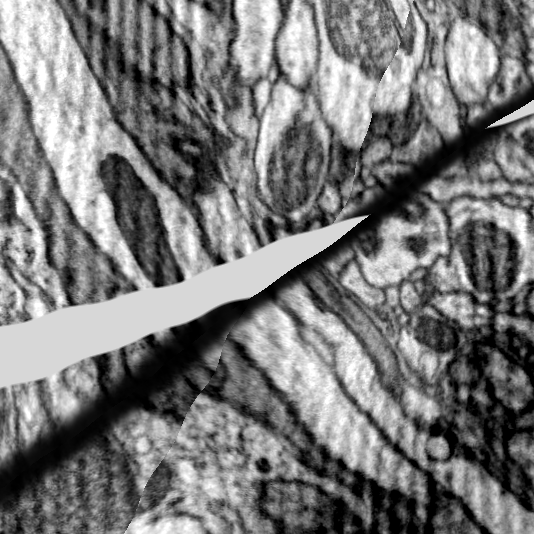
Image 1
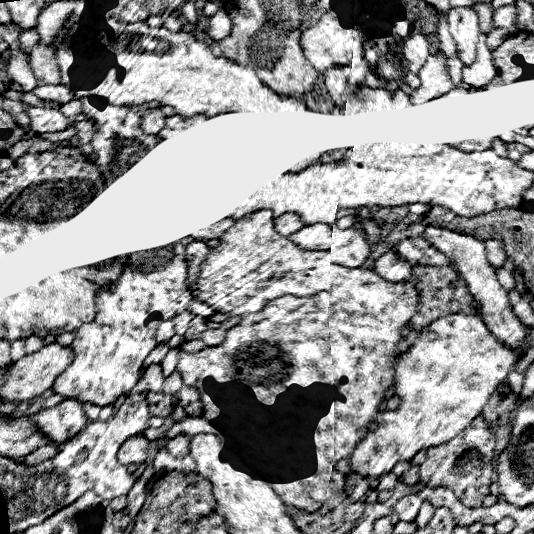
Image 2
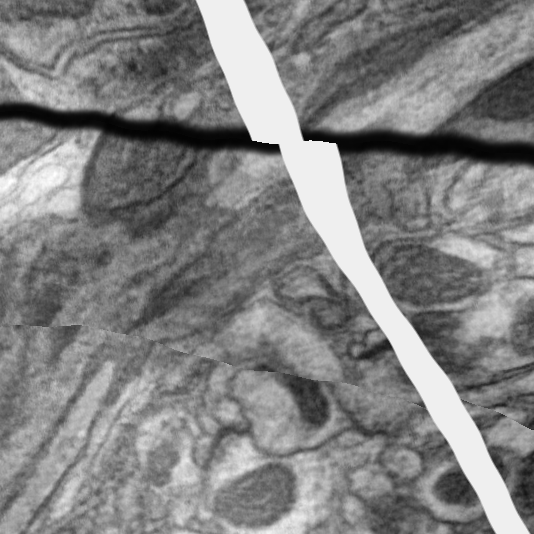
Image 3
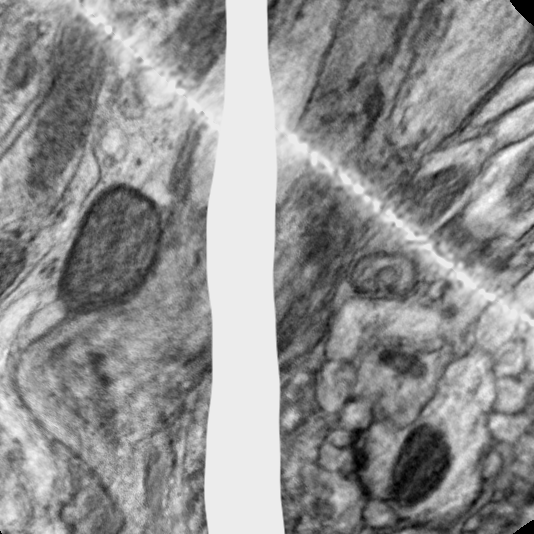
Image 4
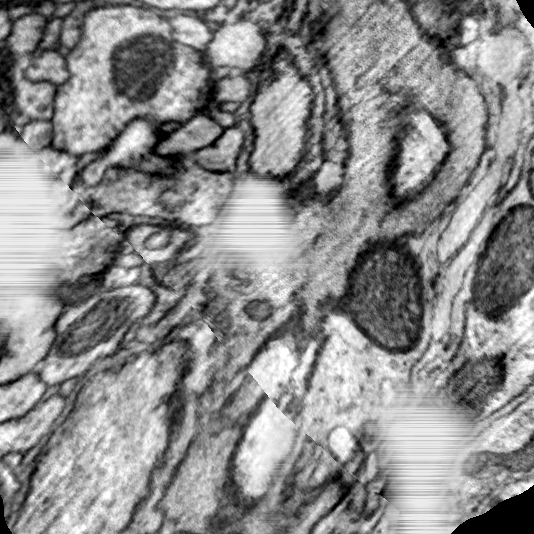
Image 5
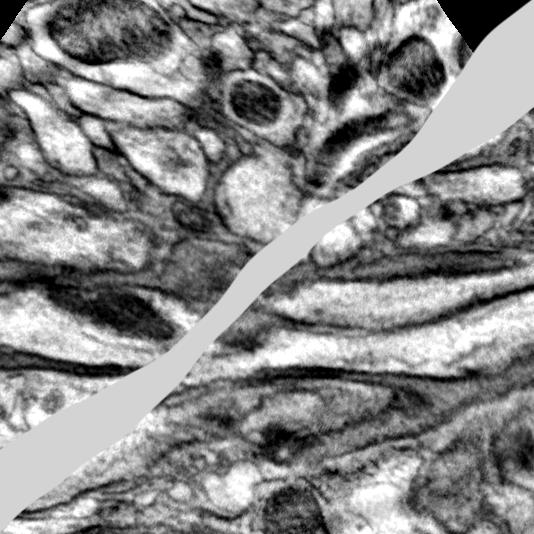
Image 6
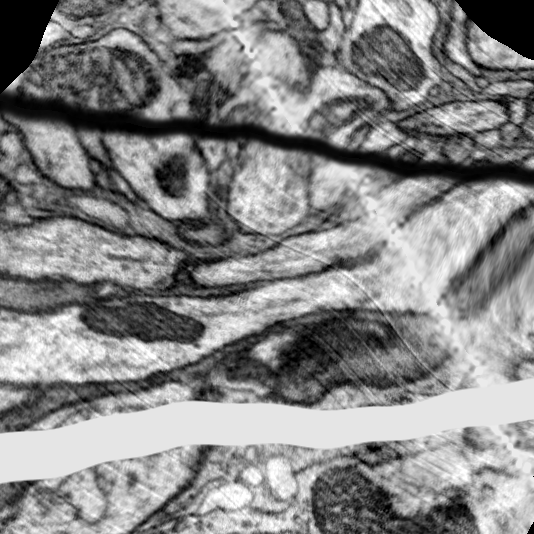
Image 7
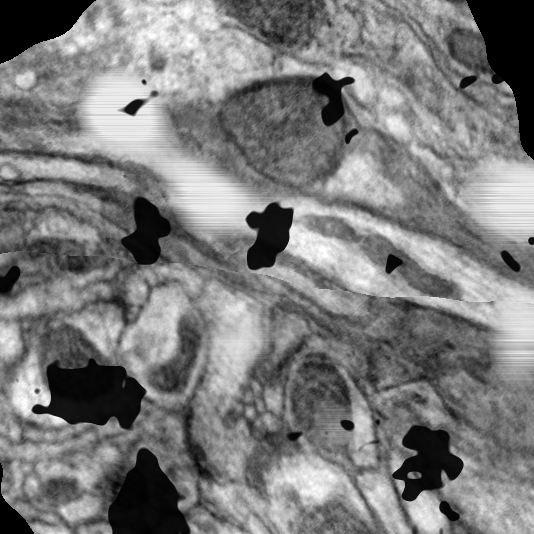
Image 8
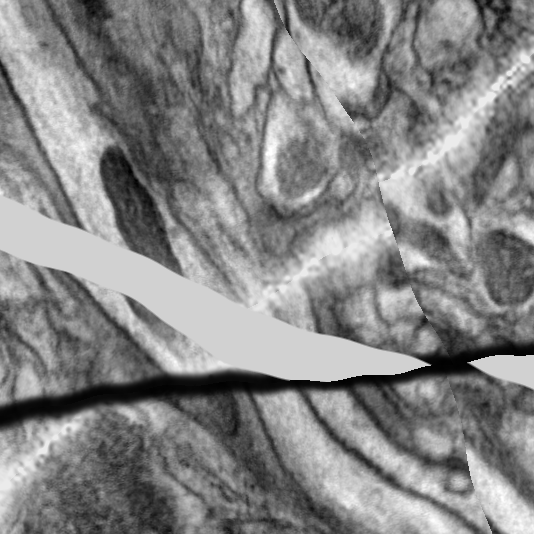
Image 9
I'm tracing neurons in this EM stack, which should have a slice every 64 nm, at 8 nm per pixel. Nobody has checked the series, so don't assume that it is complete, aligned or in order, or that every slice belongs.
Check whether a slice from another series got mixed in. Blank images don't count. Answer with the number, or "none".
2

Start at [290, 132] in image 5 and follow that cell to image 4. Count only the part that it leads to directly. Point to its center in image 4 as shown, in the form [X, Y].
[292, 419]

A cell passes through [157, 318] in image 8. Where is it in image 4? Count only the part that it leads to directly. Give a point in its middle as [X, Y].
[400, 380]

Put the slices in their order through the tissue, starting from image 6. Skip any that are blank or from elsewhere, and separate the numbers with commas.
6, 7, 9, 1, 8, 3, 4, 5

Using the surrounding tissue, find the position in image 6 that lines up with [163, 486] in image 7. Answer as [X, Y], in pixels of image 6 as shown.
[111, 463]

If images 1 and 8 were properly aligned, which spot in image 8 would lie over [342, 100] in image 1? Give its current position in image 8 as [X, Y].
[313, 467]

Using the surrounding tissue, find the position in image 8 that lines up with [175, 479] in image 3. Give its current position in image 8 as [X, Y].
[60, 278]

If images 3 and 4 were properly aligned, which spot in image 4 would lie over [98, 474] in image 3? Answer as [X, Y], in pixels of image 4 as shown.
[193, 527]

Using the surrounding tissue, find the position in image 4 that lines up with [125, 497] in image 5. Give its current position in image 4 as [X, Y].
[423, 25]

